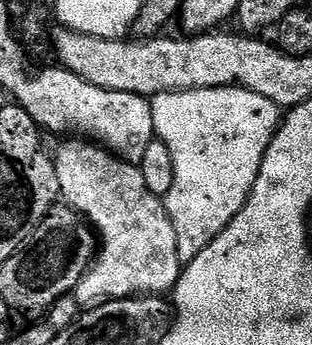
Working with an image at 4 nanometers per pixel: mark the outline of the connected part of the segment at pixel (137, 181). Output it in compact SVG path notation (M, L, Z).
M90 140L64 141L53 161L62 201L87 219L99 245L91 269L73 291L80 307L113 298L163 296L174 291L181 273L177 232L166 205L145 188L145 176L141 176L138 165L124 162Z

